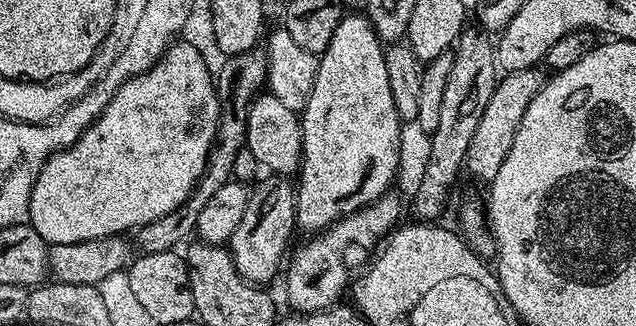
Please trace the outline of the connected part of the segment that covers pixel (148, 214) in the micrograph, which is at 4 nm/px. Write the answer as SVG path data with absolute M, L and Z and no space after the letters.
M181 42L171 43L167 51L160 57L160 61L156 61L156 65L152 65L150 71L145 71L143 75L137 75L135 79L130 79L124 85L120 85L120 89L112 97L112 101L108 101L101 117L73 145L64 151L57 151L36 173L30 198L28 222L36 229L36 233L40 233L40 237L47 245L55 243L68 245L80 241L103 239L109 235L122 235L130 230L133 232L146 223L151 223L172 213L172 209L179 207L193 193L194 186L200 181L206 168L206 155L210 151L214 134L218 128L218 89L215 76L212 74L212 67L210 71L209 65L202 60L201 53L192 44Z

